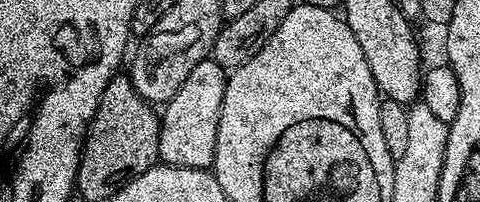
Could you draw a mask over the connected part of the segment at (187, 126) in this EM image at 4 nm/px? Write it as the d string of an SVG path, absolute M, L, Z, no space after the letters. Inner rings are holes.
M207 56L180 84L180 92L165 103L160 114L160 148L158 157L167 166L187 166L204 170L213 167L216 156L216 132L220 128L220 108L224 104L227 71Z

